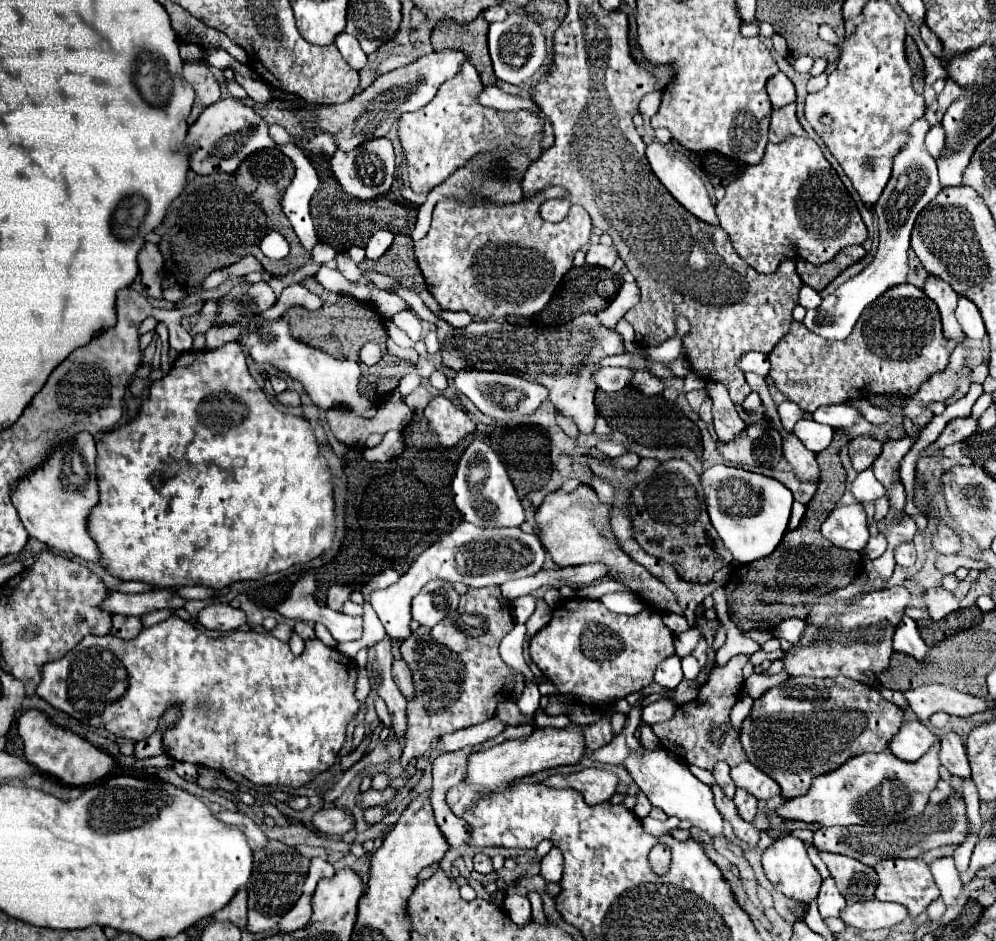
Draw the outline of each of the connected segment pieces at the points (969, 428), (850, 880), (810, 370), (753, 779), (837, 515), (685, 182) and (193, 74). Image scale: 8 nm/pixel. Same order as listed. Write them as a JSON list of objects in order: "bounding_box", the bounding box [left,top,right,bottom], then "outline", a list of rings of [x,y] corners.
[{"bounding_box":[933,414,977,448],"outline":[[[971,414],[965,418],[955,418],[945,426],[941,436],[933,442],[933,448],[945,448],[949,444],[961,442],[967,436],[971,436],[975,430],[977,430],[977,418],[973,418]]]},{"bounding_box":[819,852,877,902],"outline":[[[819,852],[821,860],[827,864],[839,892],[847,902],[873,900],[877,888],[877,872],[871,866],[865,866],[843,854]]]},{"bounding_box":[769,284,955,412],"outline":[[[913,284],[893,286],[887,290],[871,308],[865,308],[853,334],[845,338],[845,342],[833,342],[821,338],[807,330],[803,322],[793,322],[791,330],[779,340],[779,344],[769,354],[771,372],[769,376],[775,380],[775,386],[799,408],[805,412],[815,412],[819,406],[825,404],[843,404],[847,400],[863,398],[867,394],[901,394],[911,396],[919,390],[921,382],[925,382],[935,372],[945,370],[949,364],[949,356],[953,352],[955,342],[949,342],[941,330],[941,318],[937,306],[923,294],[923,290],[915,288]]]},{"bounding_box":[731,762,781,800],"outline":[[[743,762],[735,768],[731,768],[731,778],[737,788],[751,792],[759,800],[773,798],[781,792],[779,784],[773,778],[769,778],[767,774],[763,774],[759,768],[755,768],[751,762]]]},{"bounding_box":[821,504,869,550],"outline":[[[863,504],[835,508],[821,526],[821,534],[837,548],[863,550],[869,542],[869,528]]]},{"bounding_box":[647,140,719,226],"outline":[[[653,140],[651,144],[647,144],[647,160],[655,172],[655,176],[661,180],[661,184],[671,192],[671,196],[685,208],[689,210],[695,218],[711,224],[711,226],[719,226],[719,218],[715,214],[715,208],[711,204],[711,198],[707,194],[707,188],[703,184],[703,180],[693,172],[693,168],[689,164],[685,164],[677,154],[673,154],[671,150],[667,150],[665,144],[661,144],[659,140]]]},{"bounding_box":[183,62,221,124],"outline":[[[187,62],[183,66],[183,80],[189,82],[195,90],[195,102],[193,102],[193,110],[187,118],[189,124],[193,124],[197,120],[197,116],[211,106],[213,102],[219,100],[221,92],[219,92],[219,84],[213,78],[213,74],[209,72],[209,68],[201,62]]]}]

